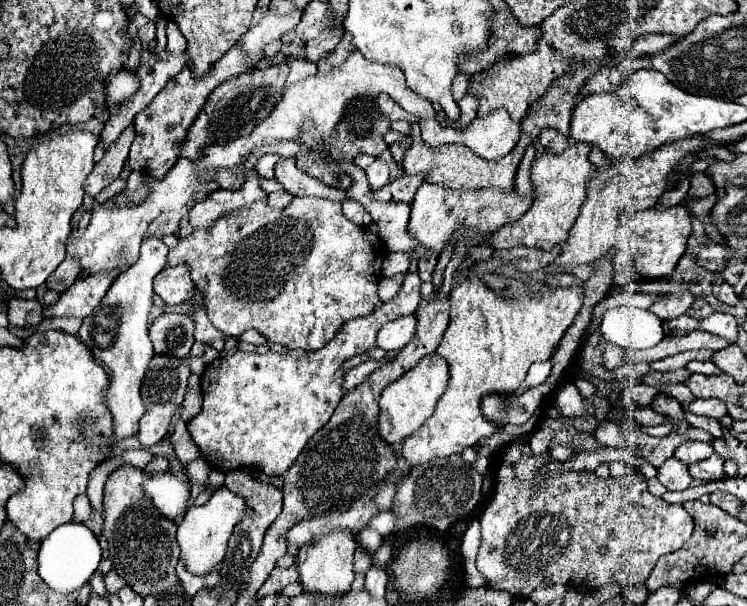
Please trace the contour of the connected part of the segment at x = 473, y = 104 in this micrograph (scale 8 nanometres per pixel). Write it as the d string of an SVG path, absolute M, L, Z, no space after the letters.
M467 90L465 92L465 96L459 100L459 108L461 108L461 116L459 116L459 120L457 120L457 124L461 126L461 128L467 128L471 122L473 122L473 118L477 116L477 106L479 106L479 102L477 102L477 98Z

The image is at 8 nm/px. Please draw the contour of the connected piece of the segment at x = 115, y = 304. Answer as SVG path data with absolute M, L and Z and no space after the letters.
M149 236L141 244L141 256L139 260L125 272L117 276L117 280L111 284L107 294L103 296L101 304L83 318L83 324L79 328L81 342L95 354L95 358L101 362L103 368L109 370L109 388L105 394L105 404L113 414L113 442L123 440L131 434L137 434L139 420L145 414L145 406L141 400L141 382L147 372L147 364L153 358L153 344L147 336L147 316L153 306L153 278L167 266L167 254L169 246L157 238Z

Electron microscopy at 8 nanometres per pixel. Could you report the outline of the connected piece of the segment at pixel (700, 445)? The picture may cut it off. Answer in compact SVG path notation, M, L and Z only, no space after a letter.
M687 440L675 450L675 458L681 460L683 464L691 466L695 462L701 462L713 454L713 446L709 442L699 442L699 440Z

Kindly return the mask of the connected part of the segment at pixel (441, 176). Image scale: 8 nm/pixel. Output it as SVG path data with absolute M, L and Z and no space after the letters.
M413 122L411 124L413 132L413 144L405 152L403 158L403 170L405 174L421 174L427 182L453 188L453 190L479 190L479 188L499 188L503 192L511 192L515 186L515 172L519 166L519 160L523 158L523 144L529 144L529 140L521 140L519 148L511 150L505 158L501 160L483 160L475 152L471 152L467 146L441 146L441 148L431 148L421 140L419 126Z

